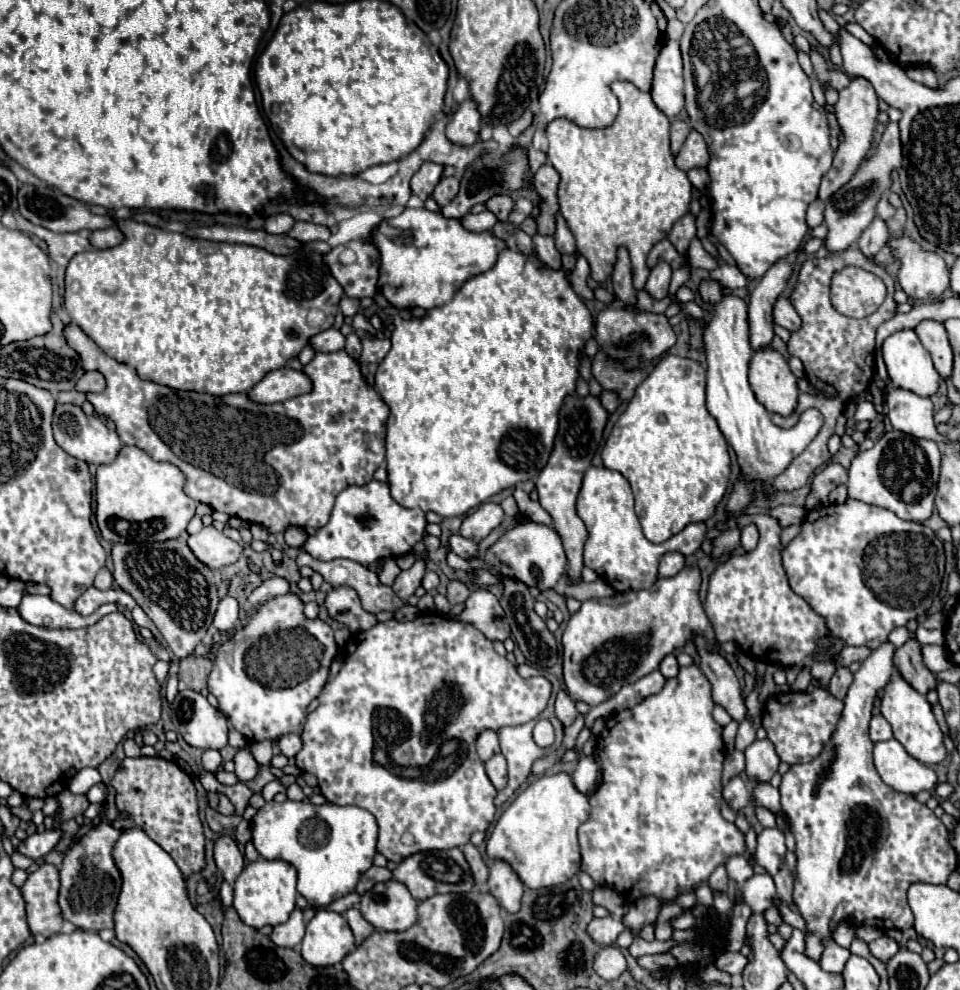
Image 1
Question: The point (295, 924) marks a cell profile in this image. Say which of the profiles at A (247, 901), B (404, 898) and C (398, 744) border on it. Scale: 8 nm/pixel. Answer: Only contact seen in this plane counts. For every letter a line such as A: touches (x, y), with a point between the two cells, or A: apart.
A: touches (284, 922)
B: apart
C: apart

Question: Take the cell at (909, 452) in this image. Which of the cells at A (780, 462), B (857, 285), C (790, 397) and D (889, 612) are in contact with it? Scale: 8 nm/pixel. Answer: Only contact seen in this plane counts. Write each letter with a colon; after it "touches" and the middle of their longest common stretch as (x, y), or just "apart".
A: apart
B: apart
C: apart
D: touches (885, 508)

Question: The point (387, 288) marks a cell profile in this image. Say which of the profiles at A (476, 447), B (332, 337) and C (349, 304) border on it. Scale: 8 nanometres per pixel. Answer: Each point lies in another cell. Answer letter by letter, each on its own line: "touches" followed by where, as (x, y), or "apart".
A: touches (467, 280)
B: apart
C: apart

